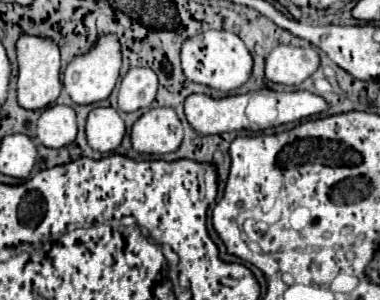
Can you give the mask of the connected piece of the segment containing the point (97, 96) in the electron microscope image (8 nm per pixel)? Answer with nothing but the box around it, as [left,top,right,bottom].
[64,33,122,105]

